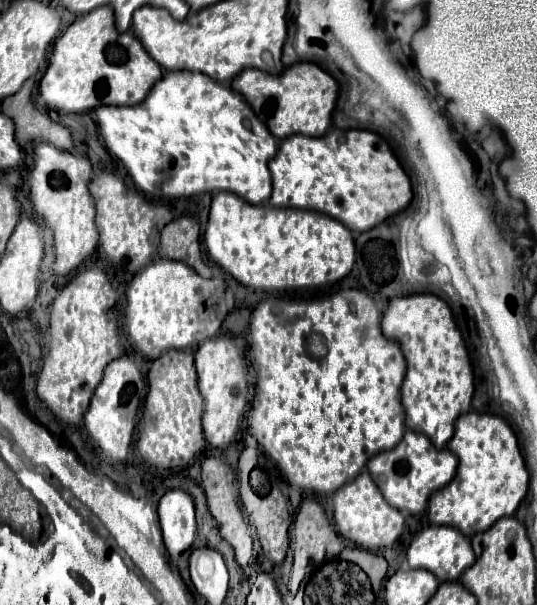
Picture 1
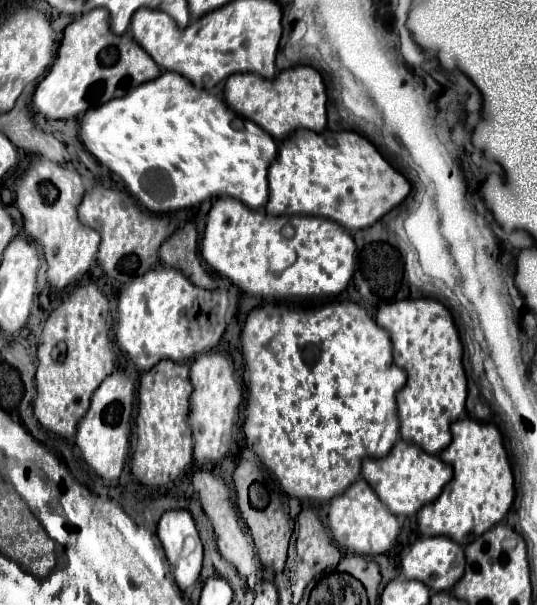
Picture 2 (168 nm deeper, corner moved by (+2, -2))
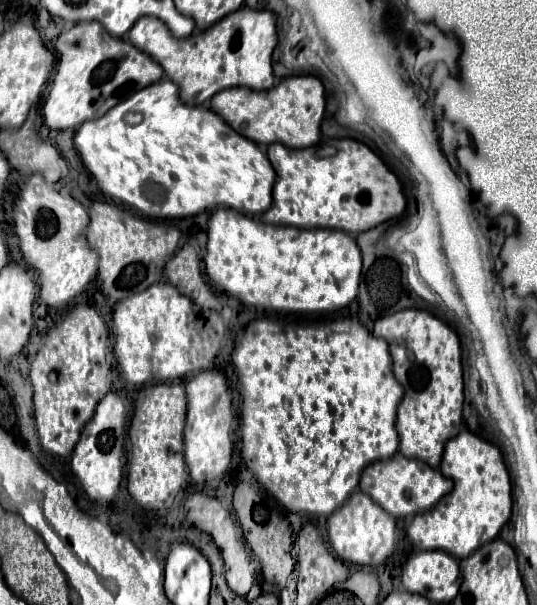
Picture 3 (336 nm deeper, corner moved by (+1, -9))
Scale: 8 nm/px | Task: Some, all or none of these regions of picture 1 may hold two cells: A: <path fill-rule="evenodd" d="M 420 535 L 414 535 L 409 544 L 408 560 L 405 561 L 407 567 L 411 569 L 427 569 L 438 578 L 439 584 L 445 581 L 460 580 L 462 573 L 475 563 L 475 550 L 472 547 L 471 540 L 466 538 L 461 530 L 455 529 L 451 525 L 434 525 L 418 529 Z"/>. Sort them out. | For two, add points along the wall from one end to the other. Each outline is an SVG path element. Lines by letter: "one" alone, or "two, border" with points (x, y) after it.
A: one

